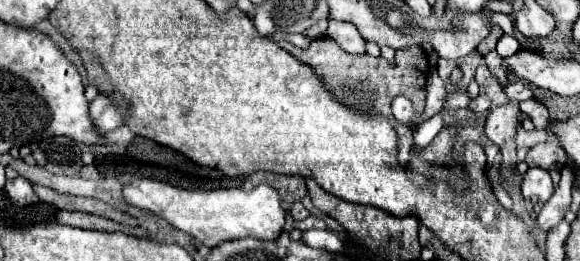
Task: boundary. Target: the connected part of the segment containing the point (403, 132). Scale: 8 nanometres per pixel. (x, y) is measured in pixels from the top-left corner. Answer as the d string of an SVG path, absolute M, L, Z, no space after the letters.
M394 123L394 129L398 131L398 137L400 137L400 163L402 165L408 165L410 161L410 147L412 147L412 133L414 129L410 125L396 125Z

